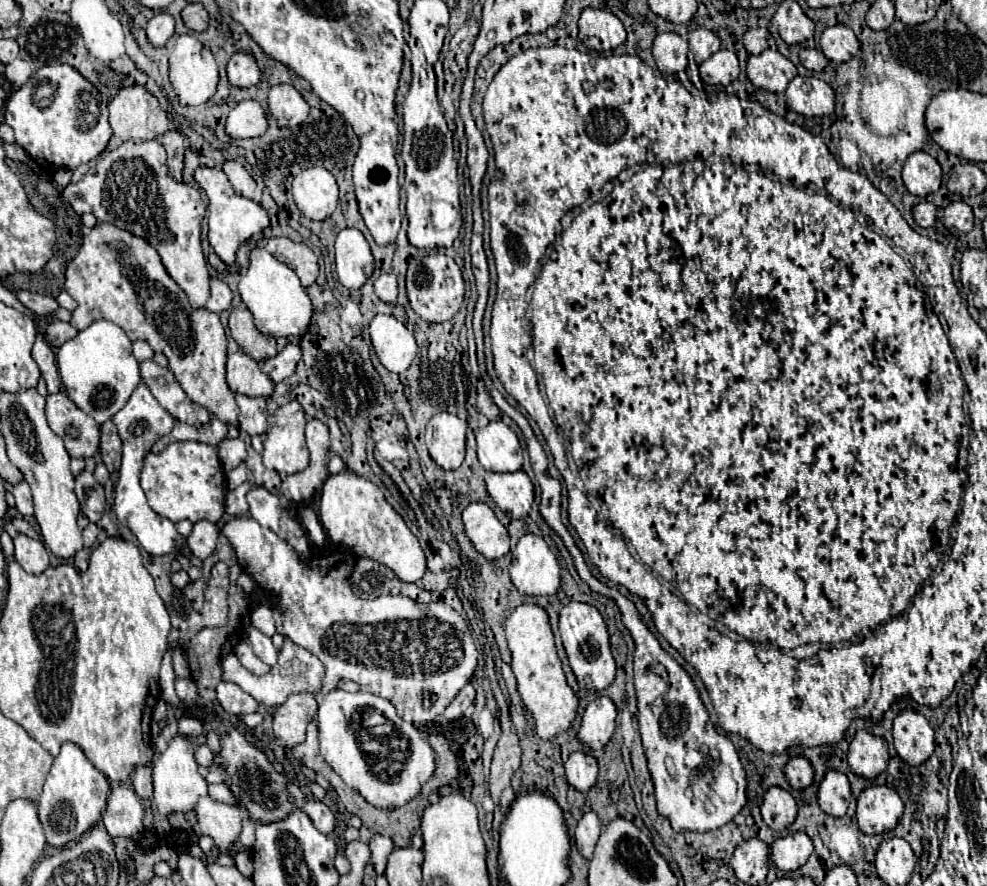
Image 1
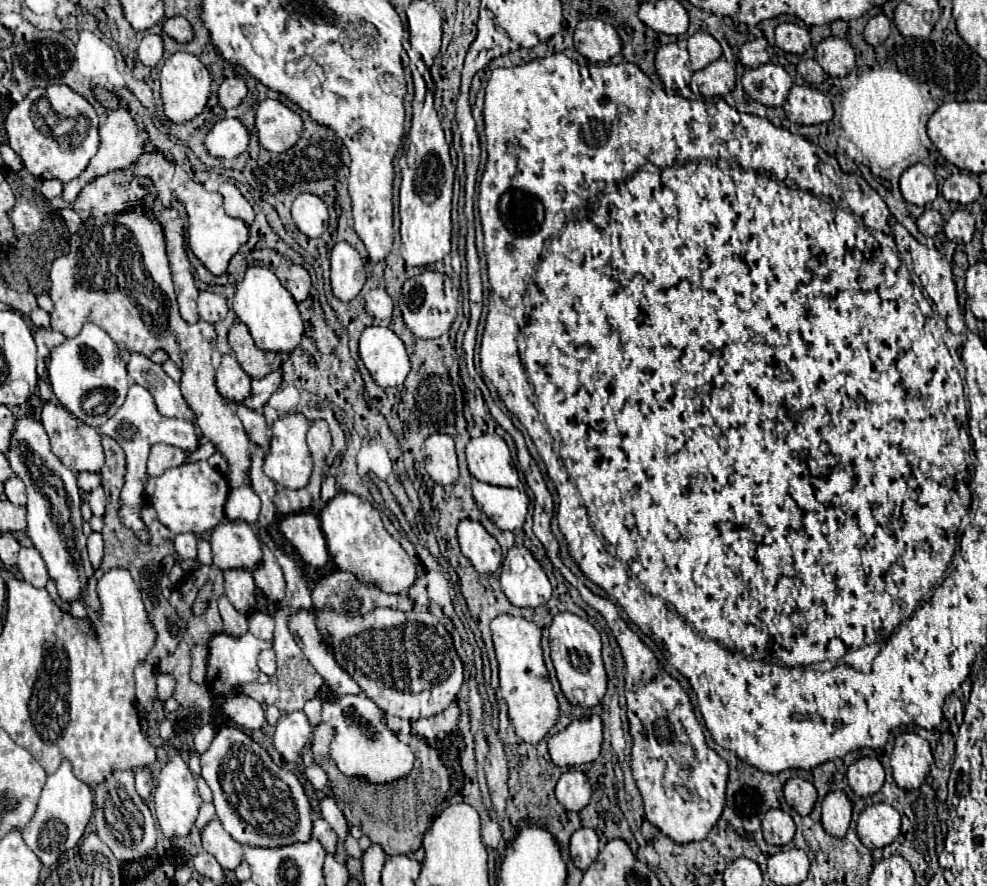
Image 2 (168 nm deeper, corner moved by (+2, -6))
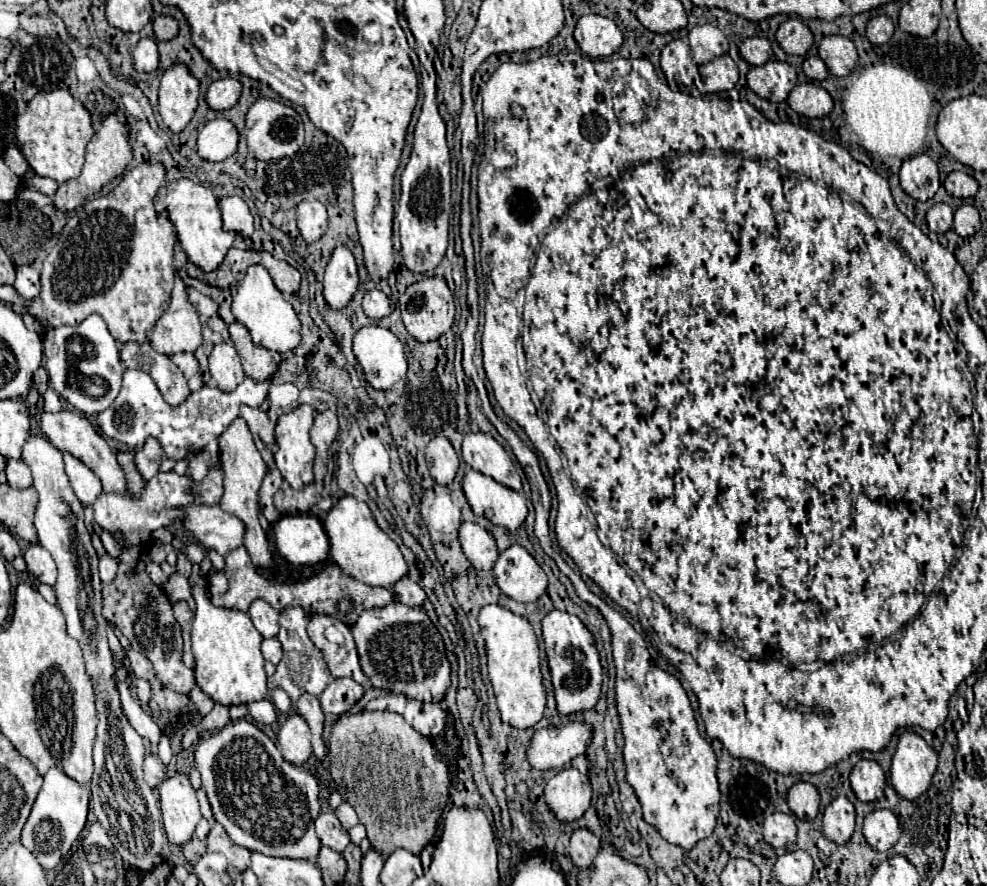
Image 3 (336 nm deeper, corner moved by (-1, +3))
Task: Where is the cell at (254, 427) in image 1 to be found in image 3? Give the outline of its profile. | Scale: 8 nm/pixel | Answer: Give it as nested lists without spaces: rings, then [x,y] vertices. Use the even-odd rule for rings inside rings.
[[[242,405],[240,407],[240,417],[248,423],[250,431],[254,435],[258,435],[266,445],[274,443],[274,425],[270,423],[268,415],[262,409],[252,409],[252,407]]]

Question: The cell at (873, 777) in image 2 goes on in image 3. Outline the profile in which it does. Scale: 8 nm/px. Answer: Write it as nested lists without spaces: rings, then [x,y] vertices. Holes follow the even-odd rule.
[[[860,759],[850,773],[852,791],[864,803],[870,803],[882,797],[884,781],[886,781],[886,775],[882,767],[872,759]]]

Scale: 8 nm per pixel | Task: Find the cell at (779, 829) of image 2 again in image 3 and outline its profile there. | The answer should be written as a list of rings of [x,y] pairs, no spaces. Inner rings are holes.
[[[772,813],[764,819],[764,841],[774,849],[788,849],[796,841],[796,825],[792,815]]]

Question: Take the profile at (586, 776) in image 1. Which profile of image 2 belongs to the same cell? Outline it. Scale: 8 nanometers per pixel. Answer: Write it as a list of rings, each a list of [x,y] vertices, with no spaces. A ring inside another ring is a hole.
[[[581,770],[565,772],[555,786],[557,800],[565,806],[565,810],[583,810],[591,798],[591,784]]]

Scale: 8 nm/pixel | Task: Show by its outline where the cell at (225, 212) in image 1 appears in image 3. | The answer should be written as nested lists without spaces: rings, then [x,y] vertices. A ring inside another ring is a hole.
[[[178,179],[158,189],[154,197],[154,207],[158,213],[162,211],[168,213],[168,219],[174,225],[178,243],[188,255],[188,261],[192,261],[202,271],[214,271],[224,261],[224,255],[232,247],[236,235],[222,229],[222,213],[210,189],[198,183],[192,183],[190,179]]]

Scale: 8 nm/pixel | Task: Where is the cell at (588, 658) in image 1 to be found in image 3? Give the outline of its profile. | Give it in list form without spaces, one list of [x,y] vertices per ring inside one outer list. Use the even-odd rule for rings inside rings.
[[[554,609],[542,619],[542,637],[558,713],[570,715],[592,709],[600,699],[602,689],[602,665],[592,633],[582,625],[582,621],[576,615],[568,615],[566,611]]]

